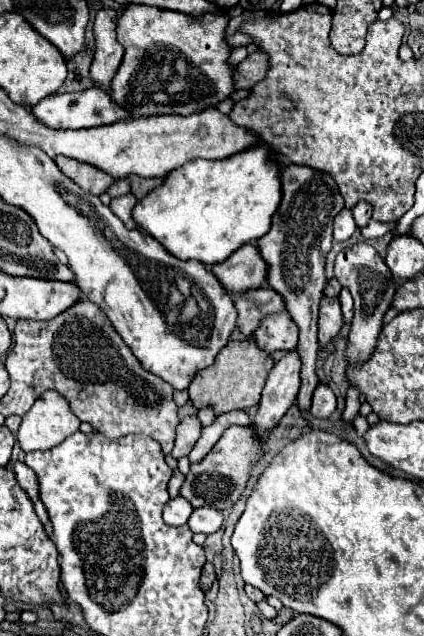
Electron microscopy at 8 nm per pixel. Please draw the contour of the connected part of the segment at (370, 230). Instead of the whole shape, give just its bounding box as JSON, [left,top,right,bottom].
[360,221,394,239]

